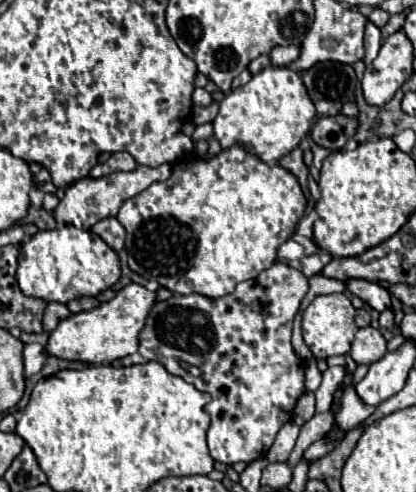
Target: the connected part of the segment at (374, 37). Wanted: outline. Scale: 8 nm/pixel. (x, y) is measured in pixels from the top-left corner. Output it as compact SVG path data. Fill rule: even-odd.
M366 21L366 33L364 33L364 47L366 47L366 55L364 55L364 63L370 65L380 49L380 29L372 23Z

